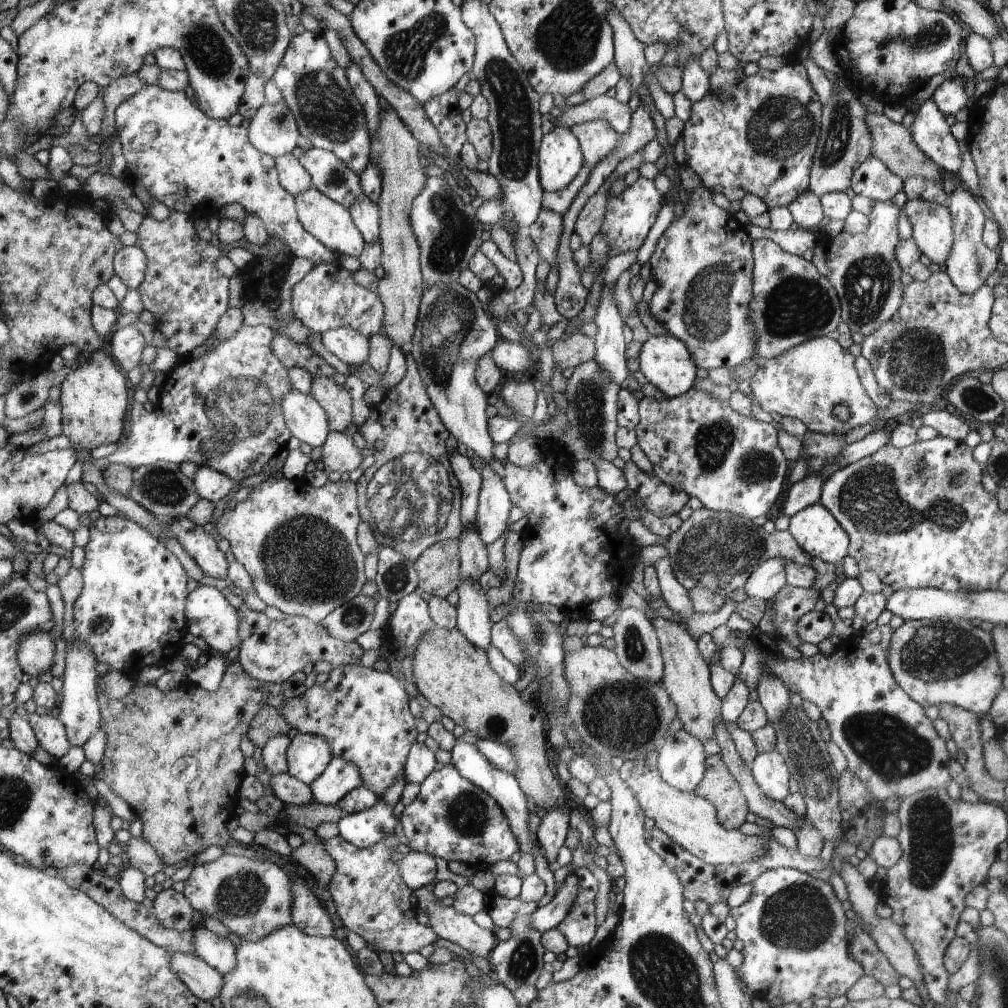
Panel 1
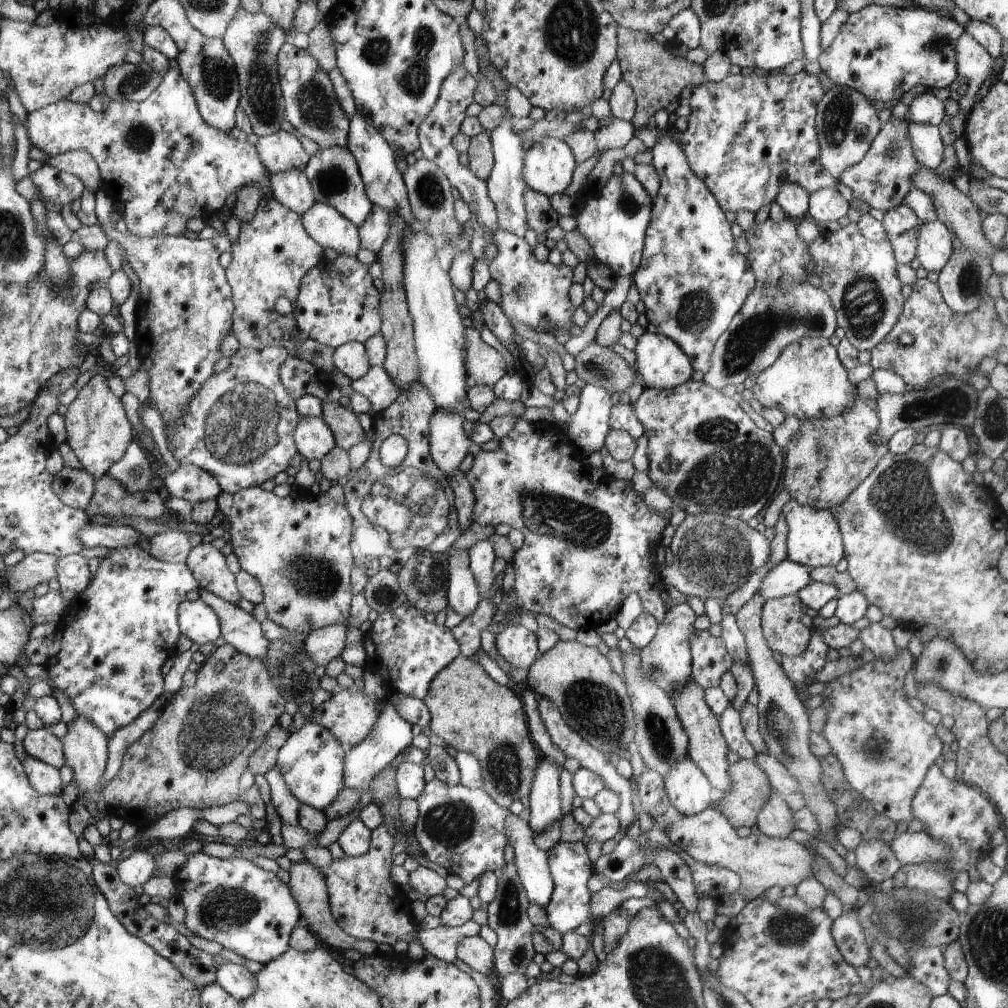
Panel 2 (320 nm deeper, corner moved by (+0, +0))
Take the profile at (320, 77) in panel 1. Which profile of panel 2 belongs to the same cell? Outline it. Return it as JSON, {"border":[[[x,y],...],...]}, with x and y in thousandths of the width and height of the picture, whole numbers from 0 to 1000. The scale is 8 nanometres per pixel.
{"border":[[[286,42],[278,51],[278,77],[282,77],[282,97],[286,97],[286,119],[298,135],[312,139],[317,148],[343,146],[347,139],[347,119],[333,97],[328,77],[313,57]]]}

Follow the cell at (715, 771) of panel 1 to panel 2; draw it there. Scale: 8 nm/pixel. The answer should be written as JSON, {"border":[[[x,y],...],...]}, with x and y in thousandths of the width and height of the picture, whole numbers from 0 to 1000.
{"border":[[[735,752],[724,759],[723,767],[726,780],[715,793],[715,807],[730,822],[746,820],[751,816],[751,808],[765,792],[768,782],[748,753]]]}

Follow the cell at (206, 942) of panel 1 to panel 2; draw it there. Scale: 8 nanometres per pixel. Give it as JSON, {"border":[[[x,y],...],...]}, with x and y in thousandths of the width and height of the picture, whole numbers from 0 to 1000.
{"border":[[[226,953],[225,956],[215,958],[216,974],[226,986],[238,994],[252,986],[255,976],[252,967],[240,957],[233,957]]]}

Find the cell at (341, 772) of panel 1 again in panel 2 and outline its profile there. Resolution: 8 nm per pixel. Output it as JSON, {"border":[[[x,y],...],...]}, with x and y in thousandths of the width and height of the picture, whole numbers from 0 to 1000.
{"border":[[[387,689],[380,695],[380,703],[377,705],[376,712],[372,716],[372,721],[359,736],[348,741],[343,748],[342,782],[358,784],[361,787],[364,786],[367,775],[373,768],[387,759],[395,748],[403,745],[403,742],[408,739],[410,733],[409,719],[396,709],[392,698],[387,694]]]}

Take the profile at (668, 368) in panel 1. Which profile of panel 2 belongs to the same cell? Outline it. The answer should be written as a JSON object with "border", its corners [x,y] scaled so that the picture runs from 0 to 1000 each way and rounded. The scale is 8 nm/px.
{"border":[[[640,329],[632,336],[629,349],[629,366],[643,384],[668,386],[686,375],[685,356],[666,335]]]}

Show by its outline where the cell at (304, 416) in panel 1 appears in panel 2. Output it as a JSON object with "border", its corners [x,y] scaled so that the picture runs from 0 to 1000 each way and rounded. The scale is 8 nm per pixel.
{"border":[[[300,414],[292,434],[296,448],[307,457],[319,456],[333,443],[331,432],[319,414]]]}

